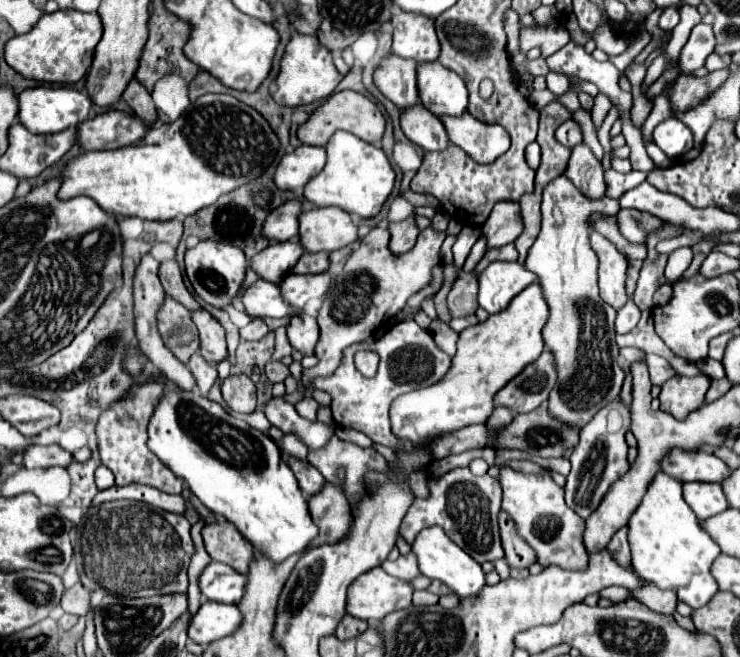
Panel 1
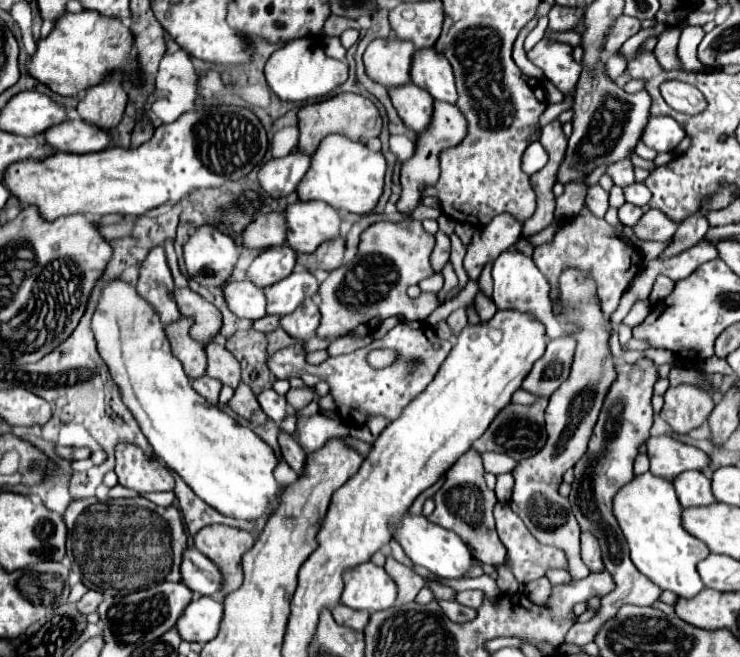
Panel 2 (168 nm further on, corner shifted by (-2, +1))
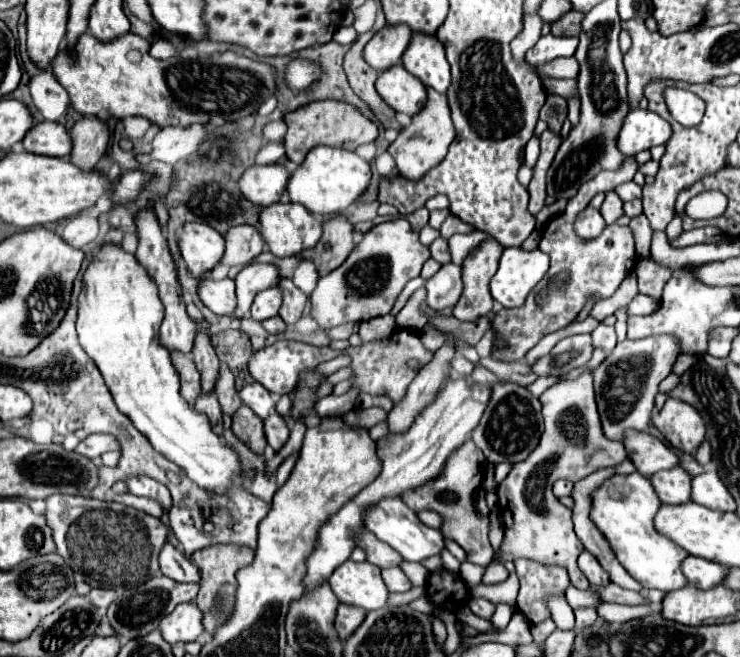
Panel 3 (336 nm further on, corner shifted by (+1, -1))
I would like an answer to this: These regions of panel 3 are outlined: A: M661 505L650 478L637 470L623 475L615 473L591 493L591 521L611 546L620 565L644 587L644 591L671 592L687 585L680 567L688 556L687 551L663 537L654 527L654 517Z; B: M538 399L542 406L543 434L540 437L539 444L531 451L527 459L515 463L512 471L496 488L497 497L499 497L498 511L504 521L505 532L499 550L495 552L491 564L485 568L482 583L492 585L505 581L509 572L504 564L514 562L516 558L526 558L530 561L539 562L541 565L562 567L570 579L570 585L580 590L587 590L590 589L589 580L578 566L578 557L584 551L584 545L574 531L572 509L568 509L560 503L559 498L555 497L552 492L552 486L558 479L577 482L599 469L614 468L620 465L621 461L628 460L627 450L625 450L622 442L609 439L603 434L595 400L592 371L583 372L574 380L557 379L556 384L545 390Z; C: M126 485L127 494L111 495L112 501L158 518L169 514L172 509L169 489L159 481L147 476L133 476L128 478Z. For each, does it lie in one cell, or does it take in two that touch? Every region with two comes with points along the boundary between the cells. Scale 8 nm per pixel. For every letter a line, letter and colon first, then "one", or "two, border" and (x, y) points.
A: one
B: one
C: two, border (128, 492), (152, 498), (161, 506), (164, 513)

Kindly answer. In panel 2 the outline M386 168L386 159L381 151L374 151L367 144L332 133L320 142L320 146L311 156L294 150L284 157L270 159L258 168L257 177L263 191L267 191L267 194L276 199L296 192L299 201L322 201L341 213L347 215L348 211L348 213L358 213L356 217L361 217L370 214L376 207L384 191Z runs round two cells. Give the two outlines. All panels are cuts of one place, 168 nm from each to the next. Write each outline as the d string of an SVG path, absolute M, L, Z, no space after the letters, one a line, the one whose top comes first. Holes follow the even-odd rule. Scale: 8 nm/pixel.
M332 133L320 142L311 159L310 168L295 191L299 201L322 201L346 215L346 211L358 213L356 217L373 211L385 185L387 166L381 151L374 151L367 144Z
M294 150L284 157L273 158L258 168L258 182L272 197L286 197L296 191L312 162L310 155Z

